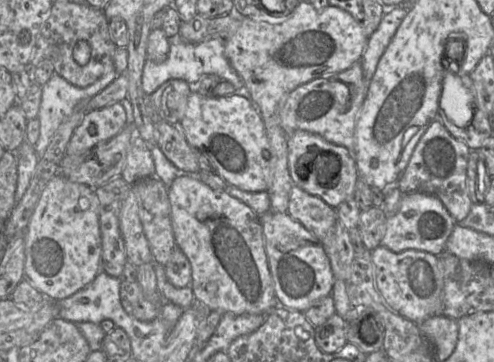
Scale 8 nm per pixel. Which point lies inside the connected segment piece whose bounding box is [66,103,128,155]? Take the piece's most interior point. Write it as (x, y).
(99, 125)

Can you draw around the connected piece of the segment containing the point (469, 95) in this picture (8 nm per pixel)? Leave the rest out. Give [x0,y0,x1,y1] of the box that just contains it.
[439,71,474,127]

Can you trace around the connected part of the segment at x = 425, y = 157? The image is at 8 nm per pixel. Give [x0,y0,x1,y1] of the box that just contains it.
[397,119,472,223]

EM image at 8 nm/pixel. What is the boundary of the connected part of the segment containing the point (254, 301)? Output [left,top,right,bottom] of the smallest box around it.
[168,173,278,314]

